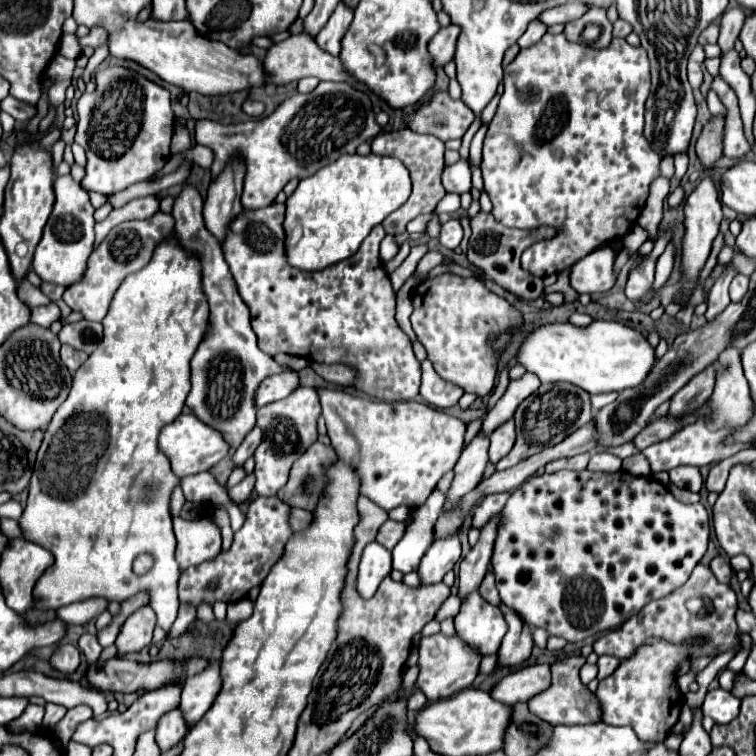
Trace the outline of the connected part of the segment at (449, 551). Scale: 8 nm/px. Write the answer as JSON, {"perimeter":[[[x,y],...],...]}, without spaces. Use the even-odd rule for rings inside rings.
{"perimeter":[[[448,536],[436,540],[418,566],[418,576],[422,584],[438,584],[442,576],[454,568],[460,558],[460,540],[458,536]]]}

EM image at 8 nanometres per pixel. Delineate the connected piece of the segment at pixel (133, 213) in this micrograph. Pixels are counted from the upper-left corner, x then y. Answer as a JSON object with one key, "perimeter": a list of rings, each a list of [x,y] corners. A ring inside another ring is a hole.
{"perimeter":[[[146,196],[146,198],[136,198],[132,202],[128,202],[126,206],[118,208],[118,210],[112,210],[110,216],[96,224],[96,242],[94,246],[98,246],[100,242],[104,242],[104,238],[108,236],[108,232],[126,222],[126,220],[146,220],[146,218],[152,218],[156,212],[160,210],[160,198],[158,196]]]}

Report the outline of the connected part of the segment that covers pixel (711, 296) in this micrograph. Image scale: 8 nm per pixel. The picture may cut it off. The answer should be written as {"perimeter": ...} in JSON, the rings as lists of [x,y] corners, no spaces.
{"perimeter":[[[728,268],[712,286],[712,290],[708,292],[708,298],[706,298],[706,304],[708,304],[708,310],[706,310],[706,320],[714,320],[718,314],[724,312],[724,308],[730,304],[730,298],[728,298],[728,286],[732,282],[732,278],[736,276],[736,272],[732,268]]]}

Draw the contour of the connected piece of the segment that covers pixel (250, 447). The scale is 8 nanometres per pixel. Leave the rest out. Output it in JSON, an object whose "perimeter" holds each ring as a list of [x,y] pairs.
{"perimeter":[[[254,428],[254,430],[244,438],[244,442],[236,448],[236,452],[234,452],[234,456],[232,456],[232,462],[234,462],[236,468],[242,468],[242,464],[254,454],[256,446],[260,444],[260,438],[262,438],[260,428]]]}

